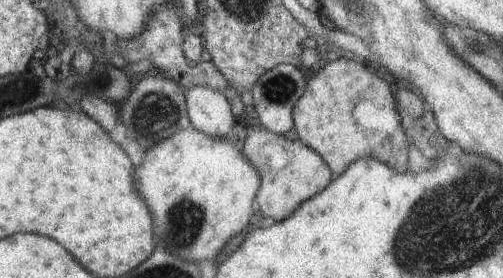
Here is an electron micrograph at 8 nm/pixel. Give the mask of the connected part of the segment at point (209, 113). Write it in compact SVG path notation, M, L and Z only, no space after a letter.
M196 86L184 90L184 95L191 129L213 138L231 136L237 117L233 115L222 91Z

